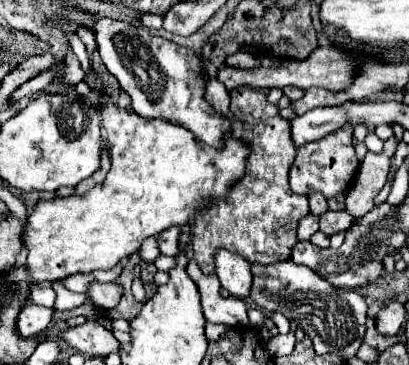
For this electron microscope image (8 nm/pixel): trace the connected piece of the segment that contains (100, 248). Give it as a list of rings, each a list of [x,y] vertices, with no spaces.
[[[65,32],[65,36],[81,62],[81,68],[85,72],[85,82],[99,96],[103,136],[111,152],[111,170],[107,178],[87,194],[39,202],[35,210],[29,214],[27,228],[25,228],[25,244],[29,250],[27,270],[29,270],[31,282],[43,282],[43,280],[51,282],[77,272],[109,270],[121,258],[127,258],[133,252],[137,252],[145,238],[157,236],[161,234],[161,230],[167,230],[169,226],[175,226],[175,224],[183,226],[191,222],[195,214],[199,214],[203,208],[209,208],[215,198],[225,198],[231,190],[231,184],[239,182],[241,174],[245,172],[245,162],[249,152],[249,144],[241,138],[235,138],[233,132],[225,134],[221,148],[211,148],[211,146],[203,146],[193,136],[193,132],[189,132],[183,126],[169,124],[159,118],[157,120],[141,118],[139,114],[133,114],[131,108],[117,108],[111,96],[103,90],[103,82],[99,74],[91,68],[87,46],[81,42],[77,32]]]

